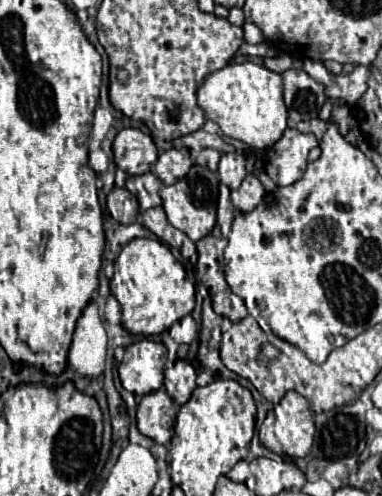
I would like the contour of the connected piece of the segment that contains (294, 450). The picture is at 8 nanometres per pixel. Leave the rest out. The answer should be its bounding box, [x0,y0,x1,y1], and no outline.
[258,392,315,458]

